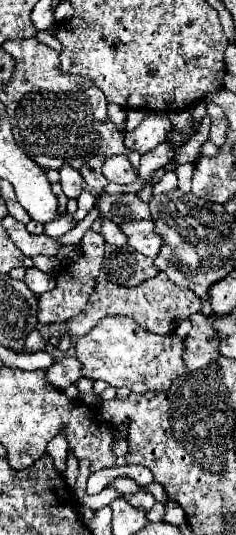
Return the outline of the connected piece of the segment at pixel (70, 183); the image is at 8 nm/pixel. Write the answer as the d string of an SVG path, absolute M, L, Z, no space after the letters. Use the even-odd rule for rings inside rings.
M63 166L59 174L61 174L59 184L61 184L65 196L67 198L77 198L81 194L81 190L83 190L83 178L81 178L81 174L77 170L73 170L71 166Z

